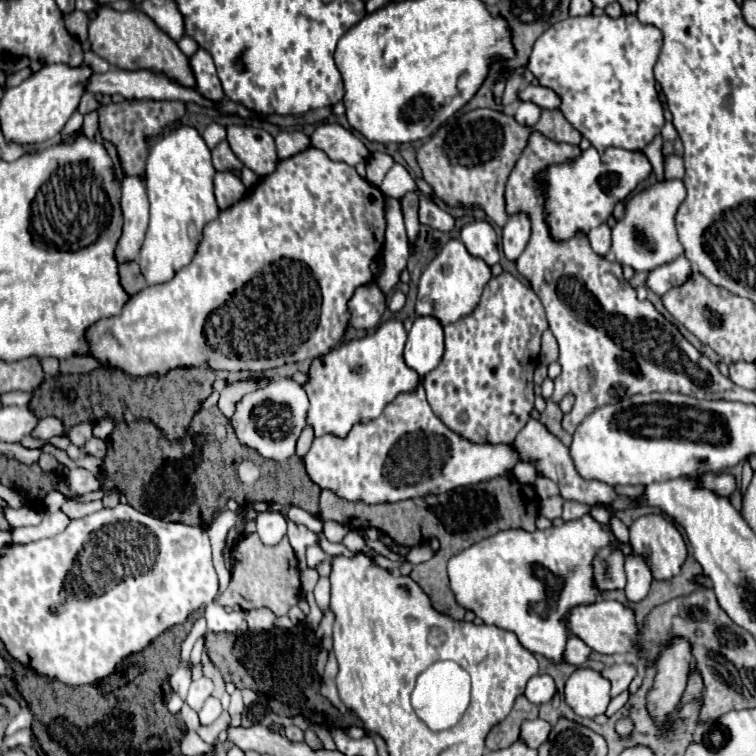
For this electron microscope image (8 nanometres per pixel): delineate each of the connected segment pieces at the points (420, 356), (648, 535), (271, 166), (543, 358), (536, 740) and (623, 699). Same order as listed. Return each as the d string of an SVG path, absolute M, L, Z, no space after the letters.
M418 316L408 332L408 342L404 348L406 364L420 376L432 372L444 354L444 334L442 324L432 316Z
M660 514L640 516L630 526L630 546L646 560L654 580L676 576L686 560L682 534Z
M228 126L228 144L238 160L260 178L272 174L278 164L274 138L254 126Z
M550 330L544 332L542 336L542 350L540 350L540 362L542 364L550 364L550 362L556 362L558 360L558 344L556 344L556 338L552 336Z
M524 720L520 726L520 740L524 740L524 744L528 744L530 748L538 748L544 740L548 740L550 734L550 722L546 720Z
M627 690L622 692L615 698L613 698L608 705L608 708L606 710L606 715L610 717L613 714L615 714L617 711L619 711L627 703L629 696L630 693Z

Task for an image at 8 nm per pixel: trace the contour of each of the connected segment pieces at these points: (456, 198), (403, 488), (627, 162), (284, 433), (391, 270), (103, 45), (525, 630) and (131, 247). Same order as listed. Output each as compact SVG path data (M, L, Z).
M472 110L450 122L442 124L436 134L432 134L418 150L416 162L422 168L424 180L432 186L434 196L446 206L456 208L482 208L486 216L496 224L504 226L508 214L504 210L504 186L510 170L514 168L520 152L526 148L528 136L538 130L556 142L578 144L582 140L580 132L572 128L560 110L542 110L542 116L534 128L518 124L512 116L496 110Z
M422 386L412 394L400 394L372 422L356 424L344 440L336 436L316 438L304 456L306 474L314 484L348 502L364 504L402 502L416 496L442 494L496 476L508 476L516 464L518 454L512 446L472 444L448 430L430 410Z
M590 146L578 158L550 164L538 172L538 182L546 192L544 214L546 224L550 228L550 236L558 242L570 240L576 232L588 234L592 228L604 224L618 202L624 202L630 192L652 174L652 164L642 152L628 152L628 150L608 150L614 156L610 162L602 164L600 154Z
M278 378L270 386L250 392L238 402L232 426L236 428L236 436L242 444L258 450L264 458L282 462L294 454L296 440L306 426L304 416L308 406L308 396L300 384L296 384L290 378Z
M384 200L386 212L386 232L382 246L384 272L378 278L378 286L384 294L388 294L396 282L400 280L400 272L408 264L408 236L404 228L404 218L398 200Z
M98 8L96 20L90 22L88 34L90 34L90 44L92 50L108 60L112 66L120 70L150 70L156 74L168 76L172 82L186 86L186 88L196 88L196 80L190 68L190 60L180 52L176 42L164 34L146 14L142 12L116 12L112 8Z
M590 514L582 516L580 520L570 520L560 526L550 526L546 530L496 532L496 536L490 536L488 540L480 540L480 544L472 544L472 548L466 548L464 552L448 560L450 590L456 602L464 610L472 610L478 618L484 620L484 624L492 624L508 632L514 632L526 650L538 652L548 660L552 660L554 664L560 664L566 638L570 636L562 618L576 604L596 602L598 590L592 584L592 558L596 550L604 548L606 544L614 544L622 548L626 556L630 554L630 546L620 544L614 538L614 534L606 530L602 524L598 524Z
M128 176L122 182L122 236L116 244L118 264L136 260L148 228L148 198L144 182L136 176Z

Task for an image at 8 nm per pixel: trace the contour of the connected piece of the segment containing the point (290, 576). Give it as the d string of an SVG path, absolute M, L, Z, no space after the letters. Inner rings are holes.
M256 534L244 536L234 546L232 558L234 558L232 580L230 580L230 586L218 598L220 606L240 604L242 610L270 606L276 614L282 616L282 614L288 614L288 610L298 602L298 594L300 594L300 584L296 584L298 560L296 560L294 550L286 536L276 546L264 546ZM290 560L296 562L296 564L292 564L292 568L288 568Z

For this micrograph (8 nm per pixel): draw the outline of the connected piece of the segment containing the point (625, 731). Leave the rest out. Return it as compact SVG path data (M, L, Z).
M628 716L620 718L620 720L616 722L614 730L616 730L616 734L618 734L622 740L624 740L624 738L630 738L630 734L632 734L632 720L630 720Z

